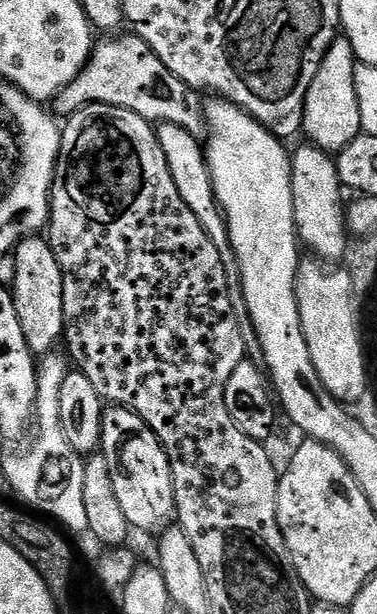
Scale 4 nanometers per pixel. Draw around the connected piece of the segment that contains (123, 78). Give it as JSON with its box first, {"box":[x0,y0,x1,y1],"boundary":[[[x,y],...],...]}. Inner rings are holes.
{"box":[52,34,207,137],"boundary":[[[109,34],[101,38],[105,40],[98,39],[94,43],[85,68],[59,95],[53,97],[52,111],[58,117],[67,118],[88,104],[106,104],[131,110],[154,125],[183,126],[187,134],[204,137],[207,132],[205,106],[197,89],[187,86],[187,82],[171,74],[171,70],[159,62],[155,50],[151,50],[151,46],[147,46],[147,42],[143,42],[136,34],[121,35]]]}

